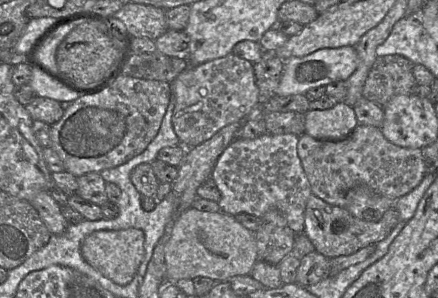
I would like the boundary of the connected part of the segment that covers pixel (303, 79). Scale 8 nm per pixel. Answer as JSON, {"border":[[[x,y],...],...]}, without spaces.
{"border":[[[354,46],[323,48],[303,57],[283,60],[284,70],[276,90],[276,95],[281,97],[305,94],[310,89],[326,86],[335,81],[346,81],[358,66],[358,55]]]}

